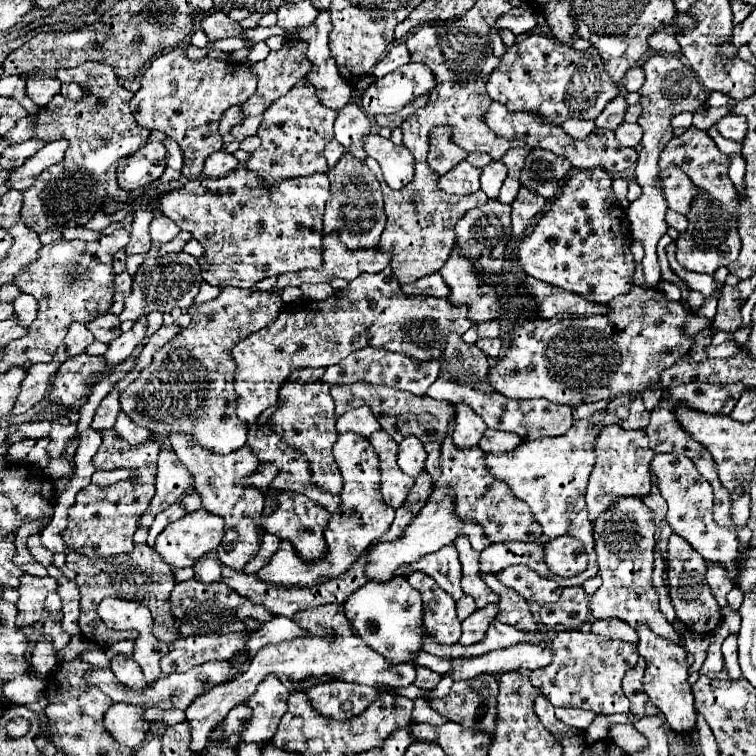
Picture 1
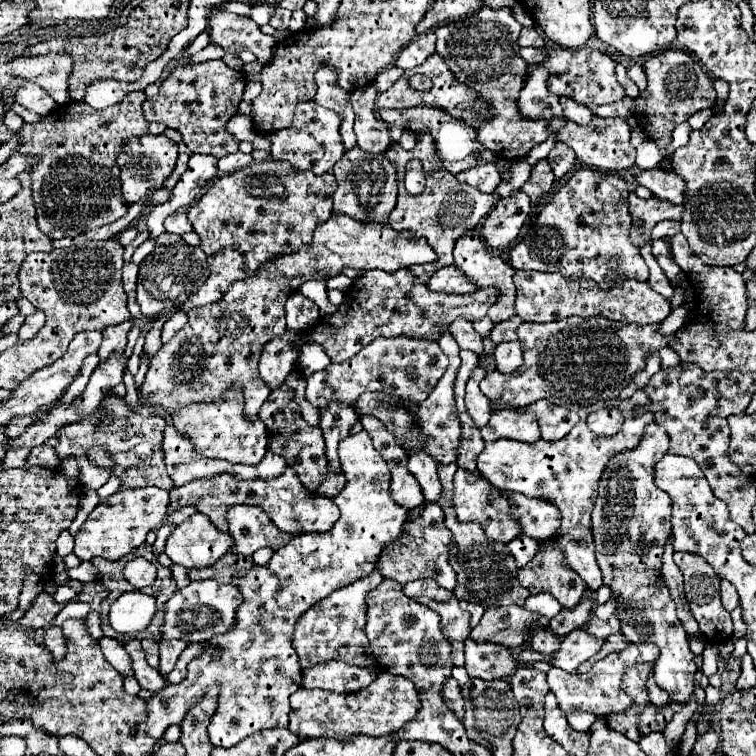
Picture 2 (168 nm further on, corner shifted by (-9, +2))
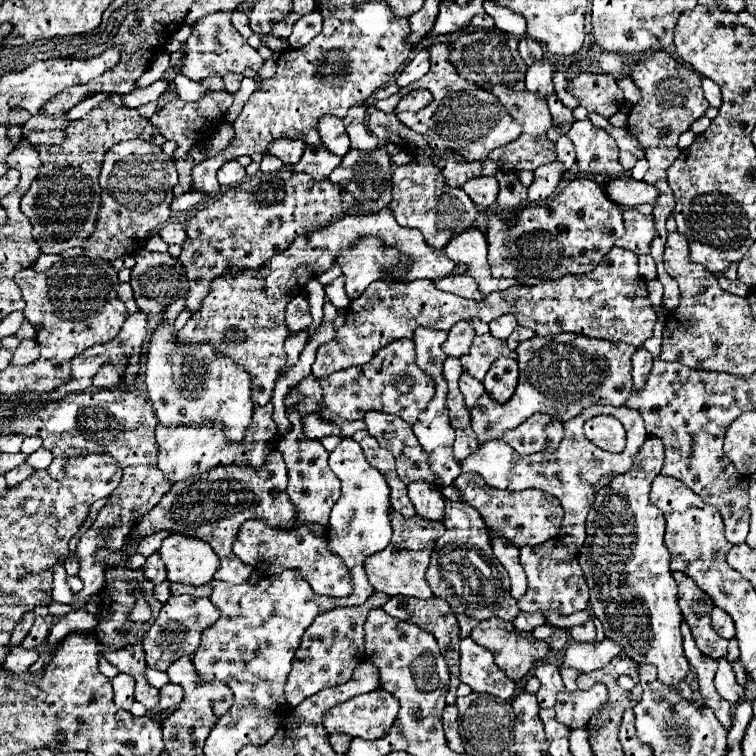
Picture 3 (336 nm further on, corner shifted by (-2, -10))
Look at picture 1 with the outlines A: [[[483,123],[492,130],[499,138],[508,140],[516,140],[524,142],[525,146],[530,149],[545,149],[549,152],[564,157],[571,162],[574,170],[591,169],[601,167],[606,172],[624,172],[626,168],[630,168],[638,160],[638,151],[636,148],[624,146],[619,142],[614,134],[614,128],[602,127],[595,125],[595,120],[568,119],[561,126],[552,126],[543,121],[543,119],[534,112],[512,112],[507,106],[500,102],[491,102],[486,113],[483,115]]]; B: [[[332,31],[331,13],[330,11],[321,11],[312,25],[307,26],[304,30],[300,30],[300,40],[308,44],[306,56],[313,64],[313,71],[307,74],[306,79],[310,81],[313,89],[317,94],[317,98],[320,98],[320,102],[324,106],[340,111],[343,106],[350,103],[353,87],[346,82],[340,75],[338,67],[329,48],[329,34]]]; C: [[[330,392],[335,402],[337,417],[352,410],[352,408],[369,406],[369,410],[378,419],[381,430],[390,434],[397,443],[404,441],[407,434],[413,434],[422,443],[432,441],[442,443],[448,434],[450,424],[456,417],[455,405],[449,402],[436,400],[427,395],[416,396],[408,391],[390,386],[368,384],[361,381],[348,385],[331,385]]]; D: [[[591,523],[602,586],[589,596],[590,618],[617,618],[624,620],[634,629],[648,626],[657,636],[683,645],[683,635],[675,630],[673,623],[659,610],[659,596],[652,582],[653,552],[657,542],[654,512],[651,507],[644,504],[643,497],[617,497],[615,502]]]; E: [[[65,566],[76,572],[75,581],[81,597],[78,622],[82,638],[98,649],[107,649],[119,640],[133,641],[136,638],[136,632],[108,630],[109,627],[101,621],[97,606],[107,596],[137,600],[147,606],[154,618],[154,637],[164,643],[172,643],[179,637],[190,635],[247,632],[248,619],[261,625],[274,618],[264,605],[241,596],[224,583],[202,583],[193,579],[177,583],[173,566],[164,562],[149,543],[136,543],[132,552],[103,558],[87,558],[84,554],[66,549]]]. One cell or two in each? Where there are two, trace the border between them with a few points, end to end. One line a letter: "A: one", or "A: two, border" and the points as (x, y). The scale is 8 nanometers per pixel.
A: two, border (561, 126), (575, 139), (586, 137), (597, 127)
B: one
C: one
D: one
E: two, border (176, 582), (169, 594), (169, 604), (171, 614), (178, 626), (179, 636)

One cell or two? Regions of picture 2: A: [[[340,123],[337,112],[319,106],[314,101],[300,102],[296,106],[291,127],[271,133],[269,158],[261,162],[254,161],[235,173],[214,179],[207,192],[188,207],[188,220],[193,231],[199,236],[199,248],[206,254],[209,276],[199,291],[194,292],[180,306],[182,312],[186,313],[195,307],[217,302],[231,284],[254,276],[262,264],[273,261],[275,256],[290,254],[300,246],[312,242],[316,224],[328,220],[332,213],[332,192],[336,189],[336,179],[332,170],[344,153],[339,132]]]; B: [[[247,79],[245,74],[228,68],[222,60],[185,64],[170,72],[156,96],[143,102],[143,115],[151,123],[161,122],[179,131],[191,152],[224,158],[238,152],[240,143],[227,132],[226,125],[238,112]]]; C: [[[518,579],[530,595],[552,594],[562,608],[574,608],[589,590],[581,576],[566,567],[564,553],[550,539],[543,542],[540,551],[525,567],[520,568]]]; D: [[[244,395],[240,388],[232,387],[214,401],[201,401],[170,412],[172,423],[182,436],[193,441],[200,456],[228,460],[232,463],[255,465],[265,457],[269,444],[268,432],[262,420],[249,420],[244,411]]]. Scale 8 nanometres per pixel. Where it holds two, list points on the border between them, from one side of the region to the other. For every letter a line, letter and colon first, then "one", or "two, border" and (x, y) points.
A: two, border (270, 157), (288, 161), (299, 169), (308, 169), (316, 174), (331, 172)
B: one
C: one
D: one

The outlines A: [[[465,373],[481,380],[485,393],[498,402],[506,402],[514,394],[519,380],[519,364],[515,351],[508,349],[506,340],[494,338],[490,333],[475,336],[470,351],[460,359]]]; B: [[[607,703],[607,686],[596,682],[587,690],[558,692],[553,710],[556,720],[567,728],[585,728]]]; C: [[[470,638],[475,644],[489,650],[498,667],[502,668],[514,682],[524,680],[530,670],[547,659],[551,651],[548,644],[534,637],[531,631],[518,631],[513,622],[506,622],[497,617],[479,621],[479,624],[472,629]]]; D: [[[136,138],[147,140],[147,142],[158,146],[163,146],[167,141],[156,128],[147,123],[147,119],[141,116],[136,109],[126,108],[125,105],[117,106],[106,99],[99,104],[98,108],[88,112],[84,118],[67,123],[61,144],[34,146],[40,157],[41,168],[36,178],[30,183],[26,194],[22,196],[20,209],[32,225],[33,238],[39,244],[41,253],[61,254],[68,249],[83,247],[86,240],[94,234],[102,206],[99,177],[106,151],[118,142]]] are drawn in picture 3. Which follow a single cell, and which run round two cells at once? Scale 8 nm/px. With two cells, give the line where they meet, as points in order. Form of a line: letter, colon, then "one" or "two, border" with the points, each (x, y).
A: two, border (516, 359), (506, 356), (498, 357), (487, 370), (483, 380)
B: one
C: one
D: one

